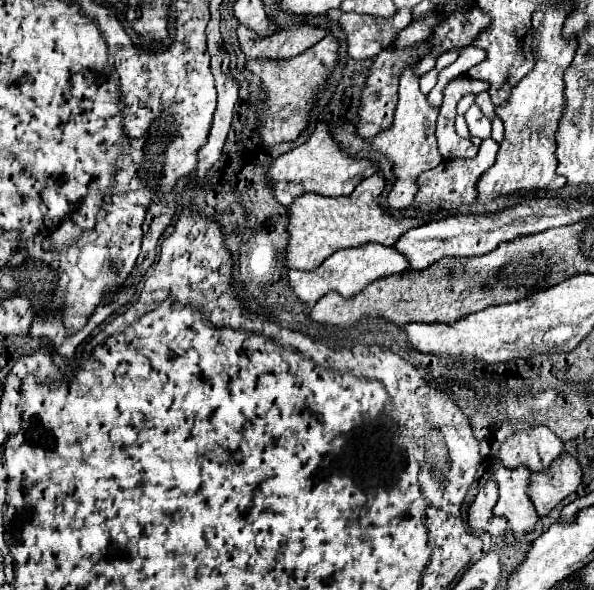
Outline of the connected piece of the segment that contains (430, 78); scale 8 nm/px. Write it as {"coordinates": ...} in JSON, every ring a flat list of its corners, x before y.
{"coordinates":[[435,68,424,74,422,77,423,83,421,83,421,78,419,80,421,91,425,94,428,94,429,91,431,91,431,89,436,85,437,77,438,72]]}

